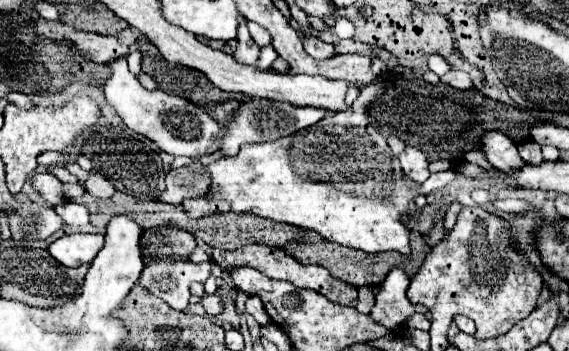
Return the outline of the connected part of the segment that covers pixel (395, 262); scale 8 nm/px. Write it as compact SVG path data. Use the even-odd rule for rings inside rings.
M304 231L304 233L306 233L306 241L302 241L300 245L298 245L298 243L288 245L286 251L292 253L296 261L300 261L300 263L304 263L304 265L308 265L308 263L310 263L310 265L320 265L320 267L328 269L332 277L336 277L336 279L340 279L340 281L344 281L344 283L350 283L350 285L354 285L354 287L356 287L356 285L360 285L360 287L362 287L362 285L368 285L368 287L380 285L380 283L386 279L386 275L388 275L388 271L390 271L392 267L404 267L406 275L412 277L412 275L416 275L416 271L420 269L420 263L424 263L424 255L428 255L428 251L430 251L430 247L424 243L424 239L422 239L422 235L420 235L418 231L412 231L412 235L410 235L412 259L406 259L404 255L394 253L394 251L380 253L380 255L368 255L368 253L364 253L364 251L356 251L356 249L350 249L350 247L340 247L340 245L336 245L336 243L328 243L328 241L320 239L320 235L312 233L312 231Z

